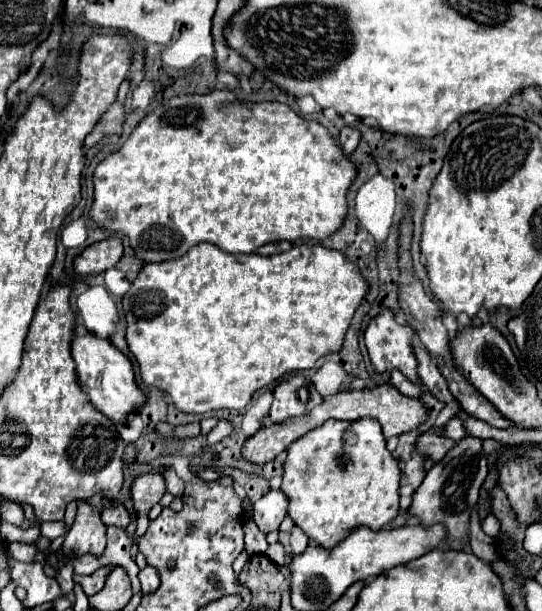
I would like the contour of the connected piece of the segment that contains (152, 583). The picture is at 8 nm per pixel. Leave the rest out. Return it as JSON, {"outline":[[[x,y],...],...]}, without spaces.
{"outline":[[[149,565],[139,571],[139,581],[141,581],[141,593],[143,595],[149,595],[149,593],[157,591],[157,587],[159,587],[159,575]]]}

